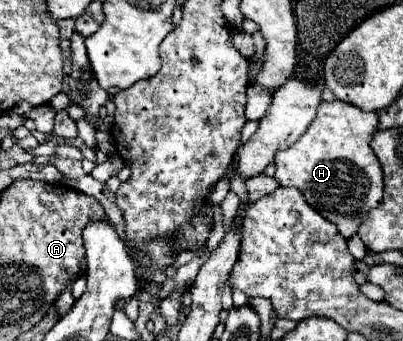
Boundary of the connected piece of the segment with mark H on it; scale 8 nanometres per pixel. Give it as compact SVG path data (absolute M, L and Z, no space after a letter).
M321 102L305 134L275 156L275 178L279 184L299 188L305 200L319 210L321 216L337 224L345 238L357 234L367 212L377 208L383 200L383 172L369 144L377 132L377 120L379 116L375 112L365 112L347 102Z

